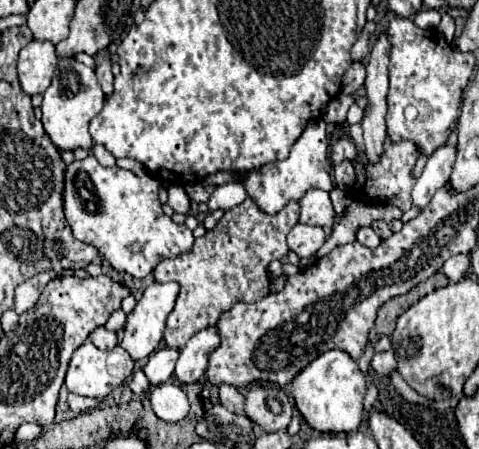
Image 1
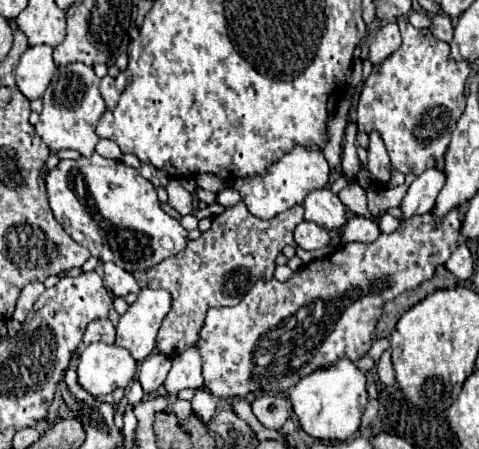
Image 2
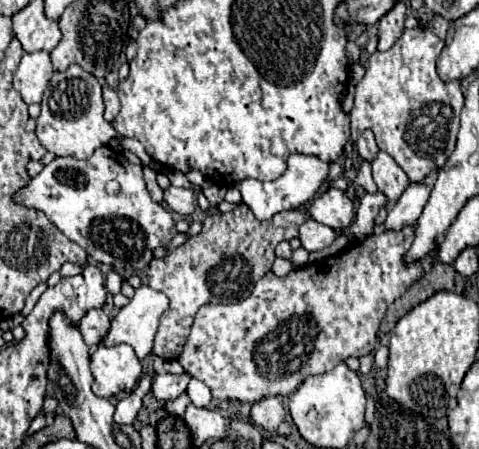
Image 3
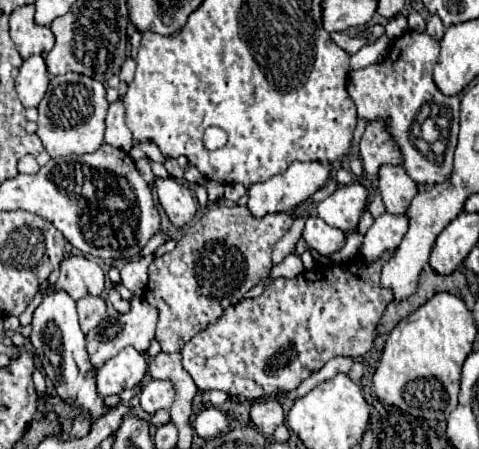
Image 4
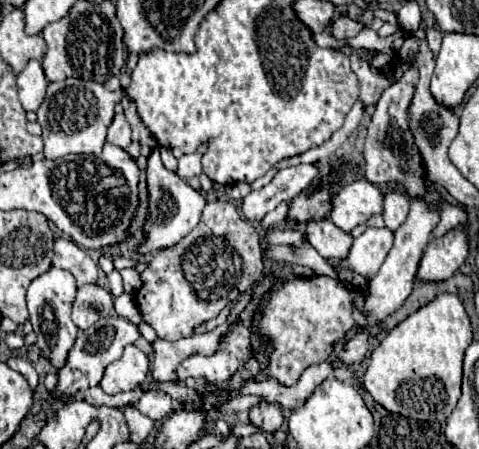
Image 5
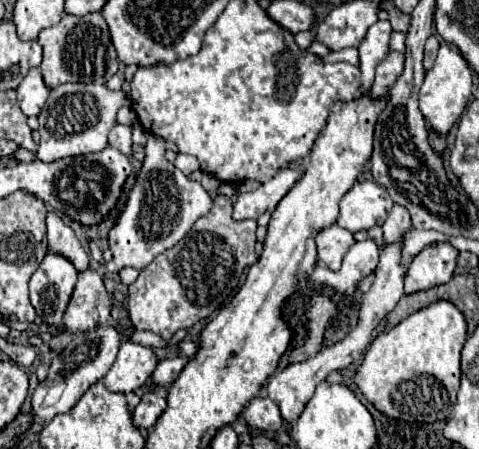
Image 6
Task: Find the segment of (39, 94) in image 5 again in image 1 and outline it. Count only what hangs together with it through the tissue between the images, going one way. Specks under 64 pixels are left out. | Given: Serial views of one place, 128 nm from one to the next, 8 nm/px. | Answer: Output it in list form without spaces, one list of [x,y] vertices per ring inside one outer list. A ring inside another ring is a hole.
[[[32,40],[20,50],[18,56],[18,78],[22,90],[28,96],[42,94],[48,88],[56,66],[58,56],[54,52],[54,44]]]

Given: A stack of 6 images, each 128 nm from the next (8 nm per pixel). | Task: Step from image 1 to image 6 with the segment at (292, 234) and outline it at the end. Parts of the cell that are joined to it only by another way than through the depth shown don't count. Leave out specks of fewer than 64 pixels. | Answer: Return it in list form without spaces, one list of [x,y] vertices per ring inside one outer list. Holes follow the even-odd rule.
[[[332,224],[330,228],[324,228],[322,232],[318,232],[316,236],[316,244],[318,244],[318,258],[320,262],[324,262],[330,270],[338,270],[342,264],[344,254],[348,252],[348,248],[354,244],[354,236],[340,228],[338,224]]]

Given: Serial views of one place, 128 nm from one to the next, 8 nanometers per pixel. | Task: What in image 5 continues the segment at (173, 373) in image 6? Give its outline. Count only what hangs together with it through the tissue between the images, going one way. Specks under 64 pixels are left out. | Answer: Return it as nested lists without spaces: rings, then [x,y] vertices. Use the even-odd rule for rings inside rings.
[[[236,324],[236,328],[220,342],[218,350],[212,356],[208,356],[208,358],[204,358],[204,356],[190,356],[190,358],[186,358],[186,360],[182,360],[178,364],[176,374],[182,380],[184,378],[206,378],[212,384],[214,382],[216,384],[224,384],[252,356],[250,348],[252,348],[252,328],[248,328],[244,324]]]

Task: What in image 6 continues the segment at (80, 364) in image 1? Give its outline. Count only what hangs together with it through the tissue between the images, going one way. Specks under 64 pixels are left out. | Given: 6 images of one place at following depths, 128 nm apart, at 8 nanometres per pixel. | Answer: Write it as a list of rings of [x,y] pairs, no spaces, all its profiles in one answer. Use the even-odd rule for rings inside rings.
[[[122,342],[116,362],[104,376],[104,386],[110,392],[134,392],[146,384],[156,364],[158,358],[152,348],[134,342]]]

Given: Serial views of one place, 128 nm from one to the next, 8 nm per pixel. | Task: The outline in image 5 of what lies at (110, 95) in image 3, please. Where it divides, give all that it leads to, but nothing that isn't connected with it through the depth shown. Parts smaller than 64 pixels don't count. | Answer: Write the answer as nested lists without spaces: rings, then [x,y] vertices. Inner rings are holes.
[[[116,114],[112,126],[108,128],[108,142],[120,146],[120,148],[128,148],[130,146],[130,124],[126,122],[124,114]]]

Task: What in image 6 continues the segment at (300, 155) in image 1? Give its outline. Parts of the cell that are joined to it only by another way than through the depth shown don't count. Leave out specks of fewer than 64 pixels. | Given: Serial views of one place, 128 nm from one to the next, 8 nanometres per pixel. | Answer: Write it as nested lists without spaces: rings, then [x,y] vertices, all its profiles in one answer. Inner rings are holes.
[[[284,168],[272,180],[264,182],[258,190],[238,194],[238,198],[234,202],[232,218],[234,220],[246,220],[246,218],[256,220],[260,214],[272,212],[300,176],[302,176],[302,170]]]

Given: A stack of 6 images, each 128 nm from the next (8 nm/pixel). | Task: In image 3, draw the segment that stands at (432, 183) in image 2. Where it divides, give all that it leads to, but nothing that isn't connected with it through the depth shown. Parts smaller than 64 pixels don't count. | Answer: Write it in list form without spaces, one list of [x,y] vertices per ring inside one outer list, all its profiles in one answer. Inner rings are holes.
[[[416,182],[408,186],[402,194],[402,198],[388,208],[388,218],[384,220],[384,226],[388,232],[400,230],[406,226],[414,226],[416,220],[420,218],[420,212],[424,210],[424,204],[428,202],[430,188],[422,182]]]

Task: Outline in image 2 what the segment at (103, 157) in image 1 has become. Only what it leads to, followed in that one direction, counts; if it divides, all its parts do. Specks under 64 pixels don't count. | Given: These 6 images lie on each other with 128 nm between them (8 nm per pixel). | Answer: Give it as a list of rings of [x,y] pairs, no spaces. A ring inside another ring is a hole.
[[[100,140],[100,142],[98,142],[98,146],[96,146],[96,152],[98,152],[98,154],[102,154],[104,158],[114,158],[114,160],[118,160],[118,158],[122,156],[122,152],[120,152],[118,144],[116,144],[116,142],[112,142],[112,140]]]

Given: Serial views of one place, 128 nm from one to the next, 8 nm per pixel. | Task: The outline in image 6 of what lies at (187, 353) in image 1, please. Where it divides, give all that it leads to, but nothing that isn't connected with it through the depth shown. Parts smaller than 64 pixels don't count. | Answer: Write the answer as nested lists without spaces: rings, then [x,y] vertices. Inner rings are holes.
[[[148,392],[142,396],[140,404],[132,412],[132,424],[140,430],[150,430],[164,410],[166,410],[166,400],[156,392]]]

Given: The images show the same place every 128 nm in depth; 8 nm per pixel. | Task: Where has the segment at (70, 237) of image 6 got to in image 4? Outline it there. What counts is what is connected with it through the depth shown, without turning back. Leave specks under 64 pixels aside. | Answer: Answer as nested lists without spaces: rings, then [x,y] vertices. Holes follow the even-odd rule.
[[[70,254],[60,262],[58,286],[66,290],[74,300],[92,294],[98,296],[104,290],[104,272],[96,262],[90,262],[82,254]]]

